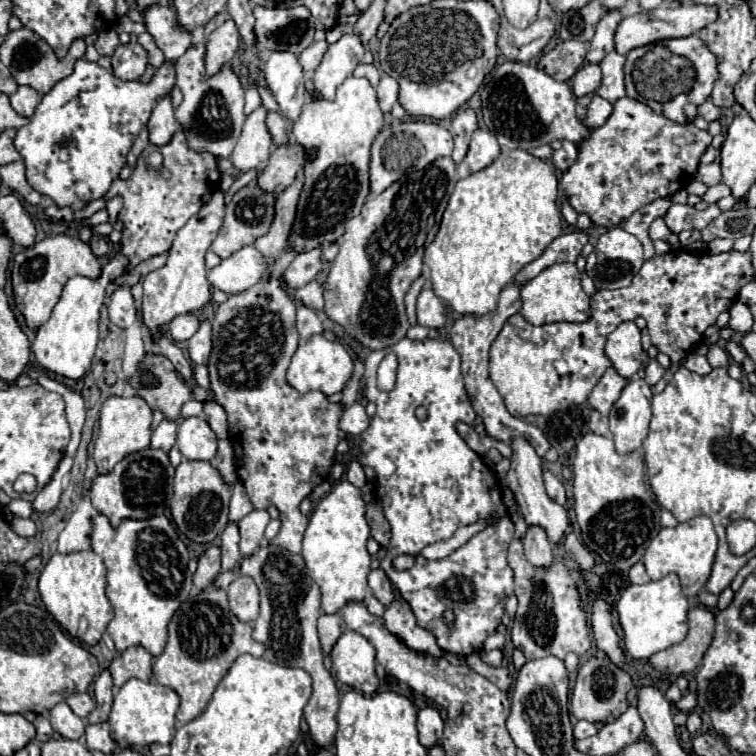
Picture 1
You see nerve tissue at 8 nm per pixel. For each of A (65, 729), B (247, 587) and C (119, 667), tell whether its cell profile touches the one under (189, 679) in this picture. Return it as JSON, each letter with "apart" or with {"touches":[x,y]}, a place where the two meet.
{"A":"apart","B":{"touches":[232,611]},"C":{"touches":[152,669]}}

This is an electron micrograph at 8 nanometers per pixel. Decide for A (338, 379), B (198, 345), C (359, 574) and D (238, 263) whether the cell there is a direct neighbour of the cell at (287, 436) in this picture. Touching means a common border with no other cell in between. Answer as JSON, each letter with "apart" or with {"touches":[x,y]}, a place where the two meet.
{"A":{"touches":[286,371]},"B":{"touches":[211,341]},"C":{"touches":[303,534]},"D":{"touches":[249,286]}}

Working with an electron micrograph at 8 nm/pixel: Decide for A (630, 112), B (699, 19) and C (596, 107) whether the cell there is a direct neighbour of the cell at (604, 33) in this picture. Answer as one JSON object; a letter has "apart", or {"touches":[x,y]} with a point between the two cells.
{"A":"apart","B":{"touches":[615,30]},"C":"apart"}

